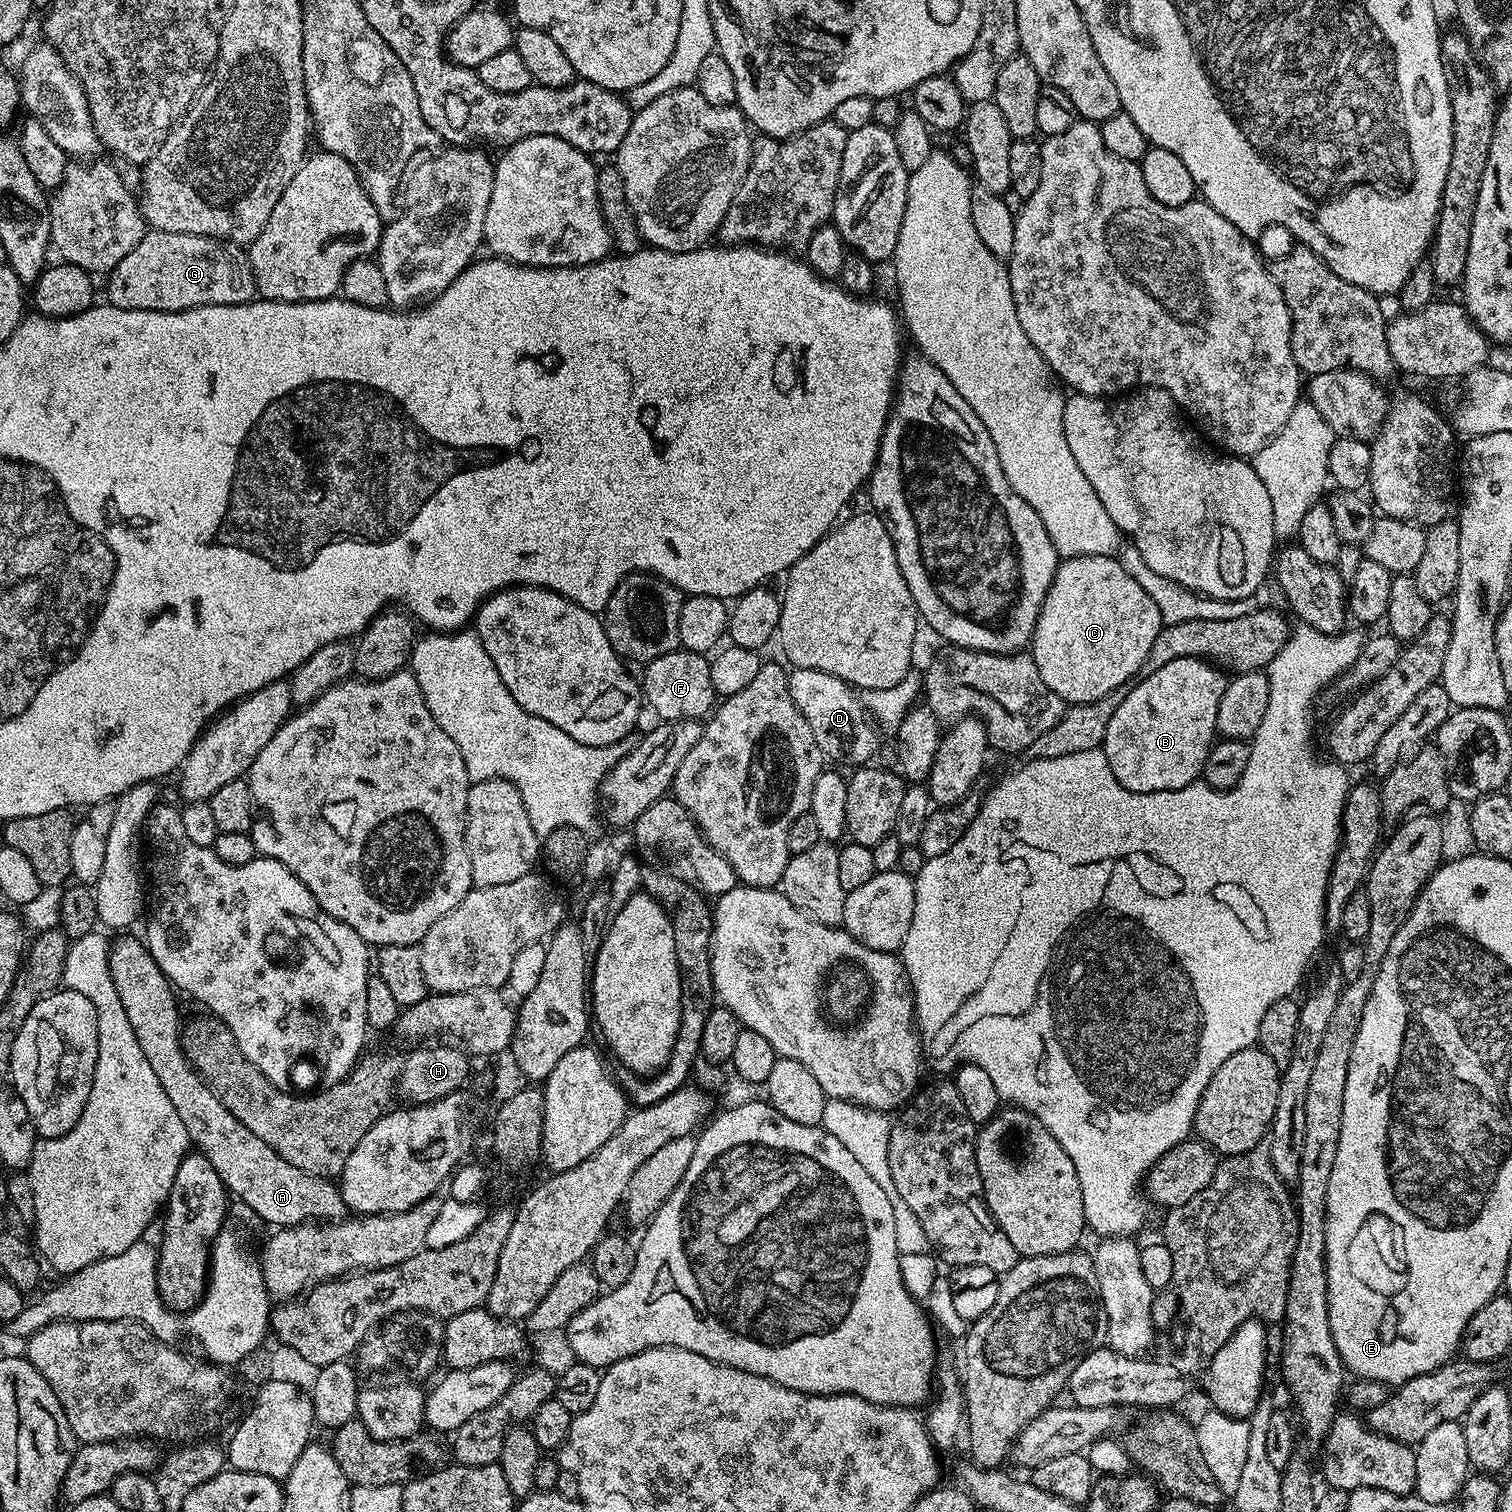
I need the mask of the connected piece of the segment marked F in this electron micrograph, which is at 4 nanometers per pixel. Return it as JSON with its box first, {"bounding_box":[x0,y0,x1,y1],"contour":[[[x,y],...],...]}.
{"bounding_box":[642,647,718,721],"contour":[[[679,647],[662,658],[654,658],[643,665],[642,696],[661,721],[698,720],[703,721],[713,711],[718,697],[714,682],[710,682],[710,660],[703,652],[687,652]]]}

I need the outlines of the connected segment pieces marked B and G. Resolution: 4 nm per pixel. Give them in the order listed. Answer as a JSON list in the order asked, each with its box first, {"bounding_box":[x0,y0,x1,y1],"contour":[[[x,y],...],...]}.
[{"bounding_box":[1102,658,1225,794],"contour":[[[1177,658],[1175,662],[1162,666],[1162,670],[1154,670],[1150,678],[1133,683],[1130,694],[1122,698],[1122,706],[1114,710],[1114,718],[1110,718],[1110,726],[1106,726],[1102,745],[1106,762],[1110,762],[1110,770],[1114,770],[1114,778],[1118,778],[1126,790],[1142,794],[1182,790],[1197,783],[1218,736],[1218,702],[1222,702],[1225,683],[1225,673],[1217,665],[1198,658]]]},{"bounding_box":[107,231,257,312],"contour":[[[145,231],[142,242],[107,273],[108,300],[122,310],[181,312],[207,304],[246,304],[257,295],[247,251],[231,240]]]}]

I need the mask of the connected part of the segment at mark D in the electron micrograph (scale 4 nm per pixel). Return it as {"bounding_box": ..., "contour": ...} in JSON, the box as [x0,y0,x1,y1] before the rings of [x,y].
{"bounding_box":[788,668,881,766],"contour":[[[792,668],[788,672],[788,689],[790,698],[794,698],[794,706],[798,706],[810,730],[814,730],[814,738],[825,758],[851,766],[864,766],[871,761],[868,759],[880,748],[881,733],[852,685],[822,670]]]}

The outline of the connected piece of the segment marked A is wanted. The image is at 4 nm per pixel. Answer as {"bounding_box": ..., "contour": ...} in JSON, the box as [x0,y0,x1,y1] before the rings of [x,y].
{"bounding_box":[108,934,346,1228],"contour":[[[120,934],[117,940],[111,941],[108,949],[108,965],[110,966],[110,978],[114,982],[114,990],[118,990],[118,998],[122,998],[122,1010],[126,1010],[126,1019],[130,1021],[130,1026],[134,1029],[134,1038],[138,1038],[138,1046],[142,1046],[142,1054],[146,1054],[146,1062],[150,1062],[150,1066],[154,1070],[154,1075],[158,1077],[158,1082],[162,1082],[162,1090],[166,1090],[166,1098],[170,1098],[170,1103],[174,1105],[174,1110],[178,1110],[178,1118],[182,1118],[182,1126],[186,1126],[186,1134],[189,1141],[194,1145],[195,1151],[200,1152],[210,1160],[214,1170],[218,1172],[218,1176],[224,1183],[224,1187],[231,1193],[237,1201],[245,1203],[253,1210],[256,1218],[264,1219],[266,1223],[272,1224],[276,1228],[292,1228],[295,1224],[307,1224],[312,1222],[335,1222],[345,1219],[346,1205],[343,1198],[340,1197],[339,1187],[331,1179],[323,1176],[311,1176],[306,1174],[306,1170],[298,1170],[298,1166],[290,1166],[290,1162],[286,1162],[286,1158],[282,1158],[274,1150],[270,1150],[270,1146],[266,1146],[266,1142],[262,1142],[262,1138],[257,1138],[254,1134],[250,1134],[250,1130],[246,1130],[246,1126],[242,1126],[242,1122],[238,1122],[238,1118],[234,1118],[234,1114],[230,1114],[230,1110],[226,1110],[226,1106],[222,1106],[222,1102],[218,1102],[218,1098],[214,1094],[214,1090],[210,1090],[210,1086],[204,1084],[204,1079],[192,1067],[192,1061],[189,1053],[180,1045],[180,1010],[176,1006],[177,993],[174,986],[166,978],[166,974],[162,974],[162,970],[158,966],[158,962],[154,962],[154,958],[148,952],[147,943],[143,939],[128,936],[132,934]]]}

